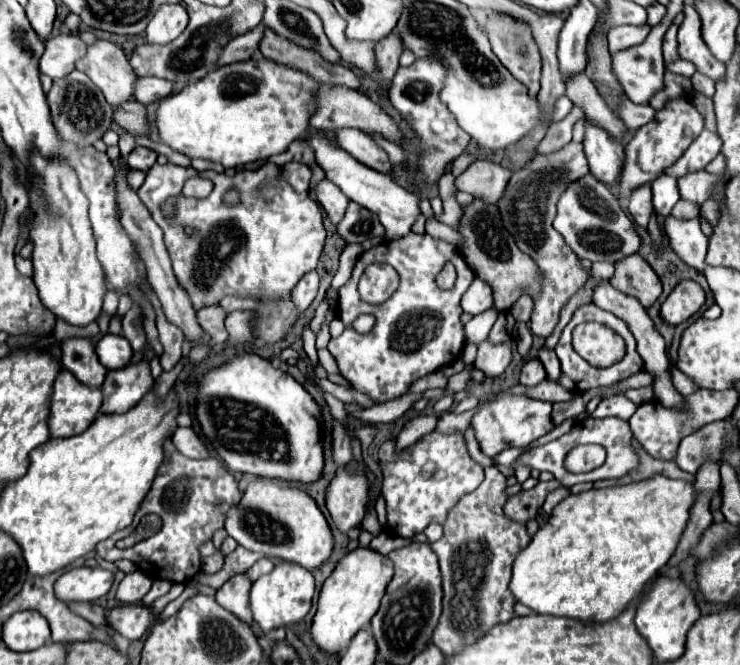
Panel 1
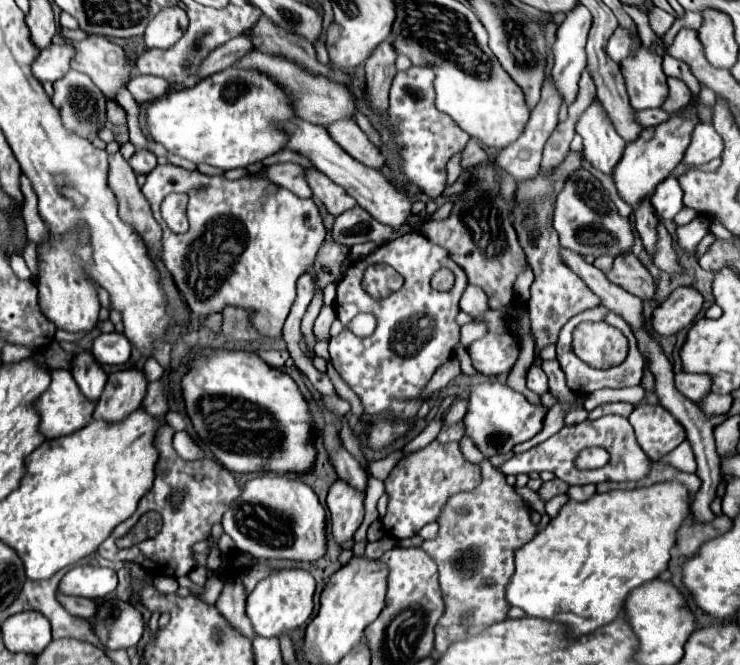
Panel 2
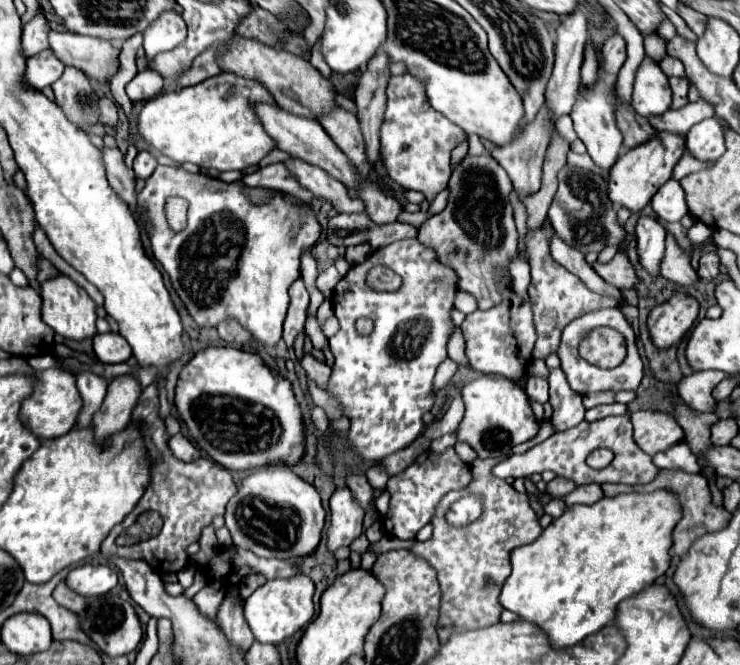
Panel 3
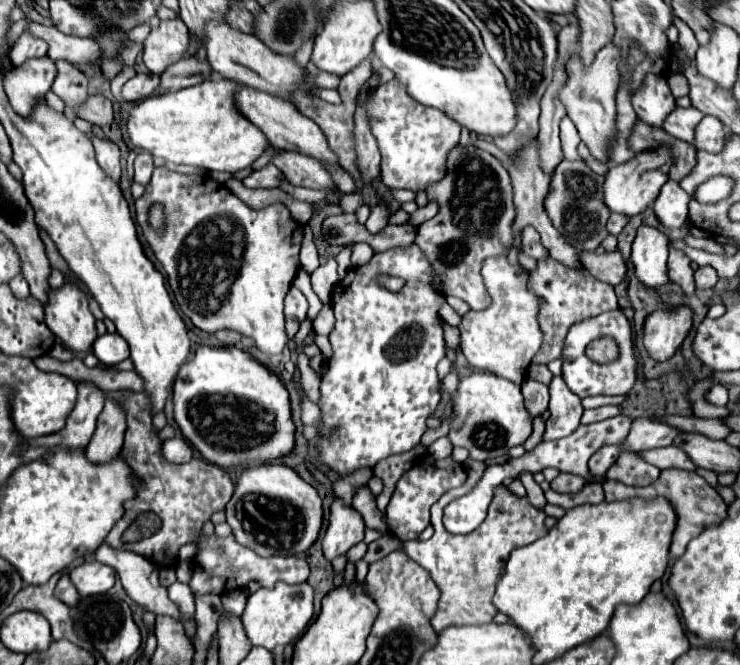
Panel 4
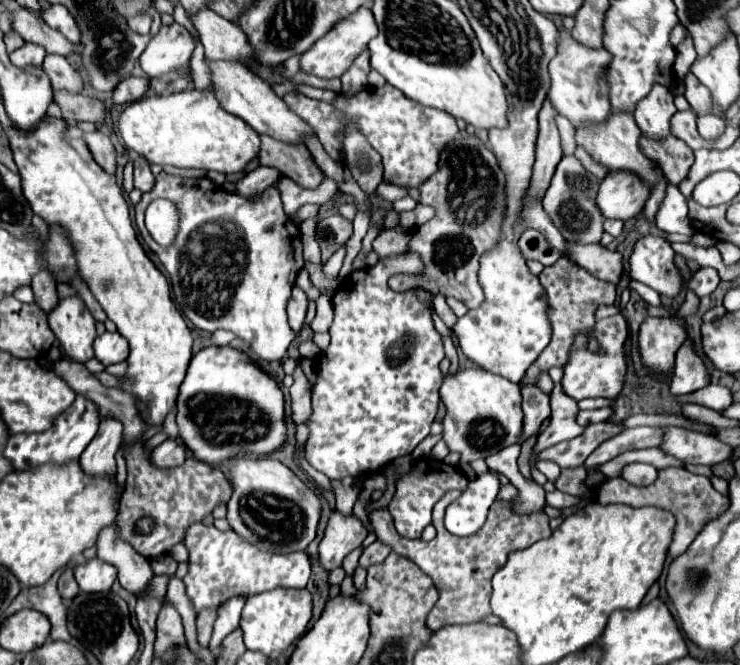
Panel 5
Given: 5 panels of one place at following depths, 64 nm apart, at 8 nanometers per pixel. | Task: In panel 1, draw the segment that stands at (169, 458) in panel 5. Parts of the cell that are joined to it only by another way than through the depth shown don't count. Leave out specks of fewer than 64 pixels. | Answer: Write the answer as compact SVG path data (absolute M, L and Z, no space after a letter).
M178 428L172 442L188 458L208 458L208 450L202 444L200 436L194 432L194 428Z

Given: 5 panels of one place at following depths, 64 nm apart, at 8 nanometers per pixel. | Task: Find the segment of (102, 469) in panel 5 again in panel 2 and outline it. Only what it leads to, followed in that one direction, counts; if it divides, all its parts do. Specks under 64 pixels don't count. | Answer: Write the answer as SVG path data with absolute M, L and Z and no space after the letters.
M114 370L108 374L104 396L100 396L98 406L94 410L96 420L120 422L130 412L140 408L140 400L144 398L148 380L144 370Z

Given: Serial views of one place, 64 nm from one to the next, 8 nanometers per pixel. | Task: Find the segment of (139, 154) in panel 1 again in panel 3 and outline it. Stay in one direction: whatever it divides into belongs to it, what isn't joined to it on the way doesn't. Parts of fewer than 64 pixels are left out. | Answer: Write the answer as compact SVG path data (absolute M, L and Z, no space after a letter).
M148 150L138 152L138 156L134 158L132 168L134 168L136 178L148 178L148 176L154 172L154 168L156 168L156 158L154 158L154 154L148 152Z

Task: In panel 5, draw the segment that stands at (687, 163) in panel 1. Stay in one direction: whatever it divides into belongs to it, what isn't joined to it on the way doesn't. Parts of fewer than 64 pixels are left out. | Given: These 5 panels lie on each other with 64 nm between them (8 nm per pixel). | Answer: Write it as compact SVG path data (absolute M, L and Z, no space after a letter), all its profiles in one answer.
M712 114L700 116L698 118L698 132L704 140L716 140L724 132L724 120L718 116L712 116Z

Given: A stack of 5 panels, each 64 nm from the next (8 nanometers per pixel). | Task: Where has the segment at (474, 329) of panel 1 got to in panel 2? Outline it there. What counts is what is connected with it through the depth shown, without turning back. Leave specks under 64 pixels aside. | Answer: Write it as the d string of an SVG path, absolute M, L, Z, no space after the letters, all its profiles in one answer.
M472 320L472 322L468 322L468 324L462 326L462 340L460 340L460 342L468 348L472 342L480 340L486 332L488 332L486 322L482 322L482 320Z

